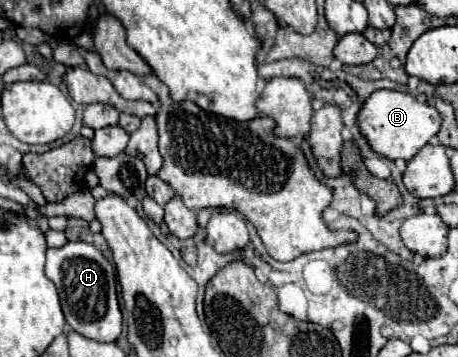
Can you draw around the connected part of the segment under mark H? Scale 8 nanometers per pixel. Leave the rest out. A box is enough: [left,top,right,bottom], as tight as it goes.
[46,241,122,341]

